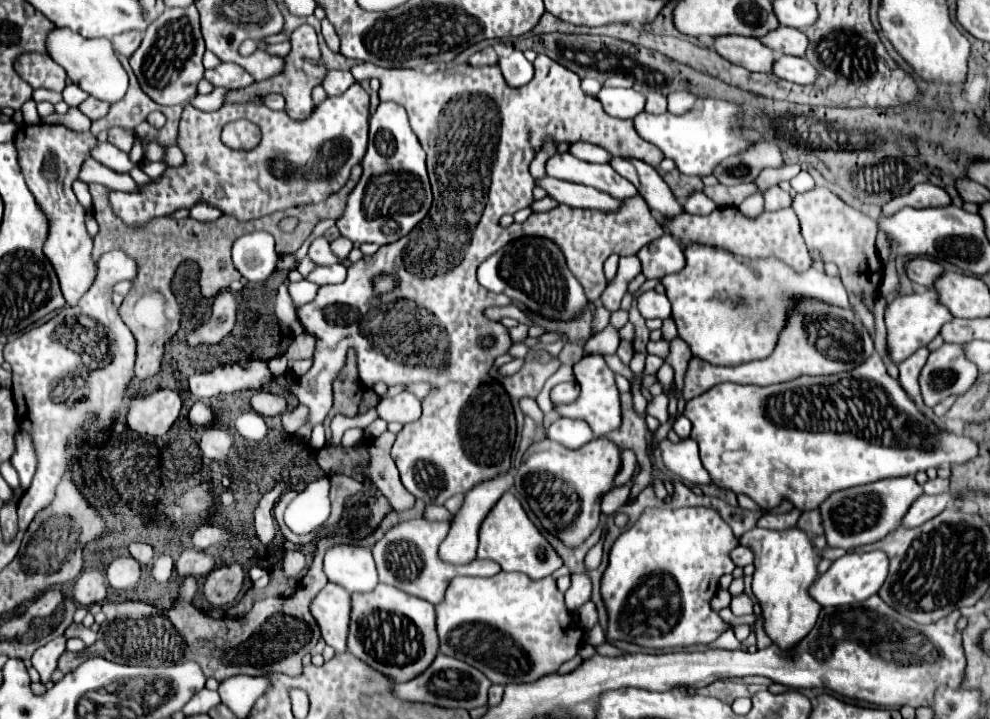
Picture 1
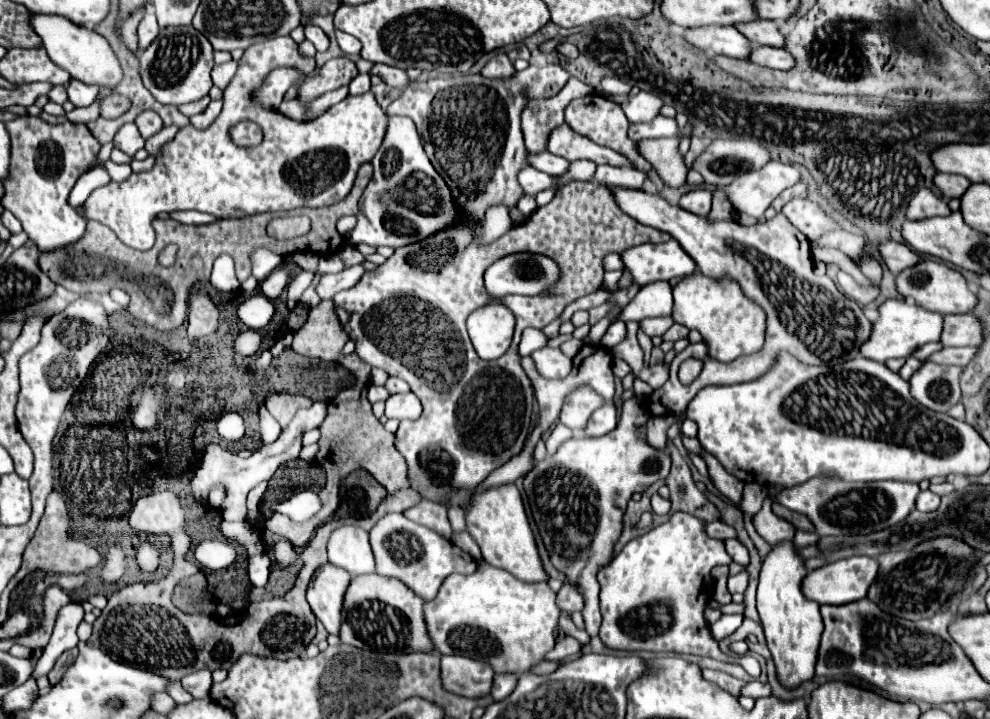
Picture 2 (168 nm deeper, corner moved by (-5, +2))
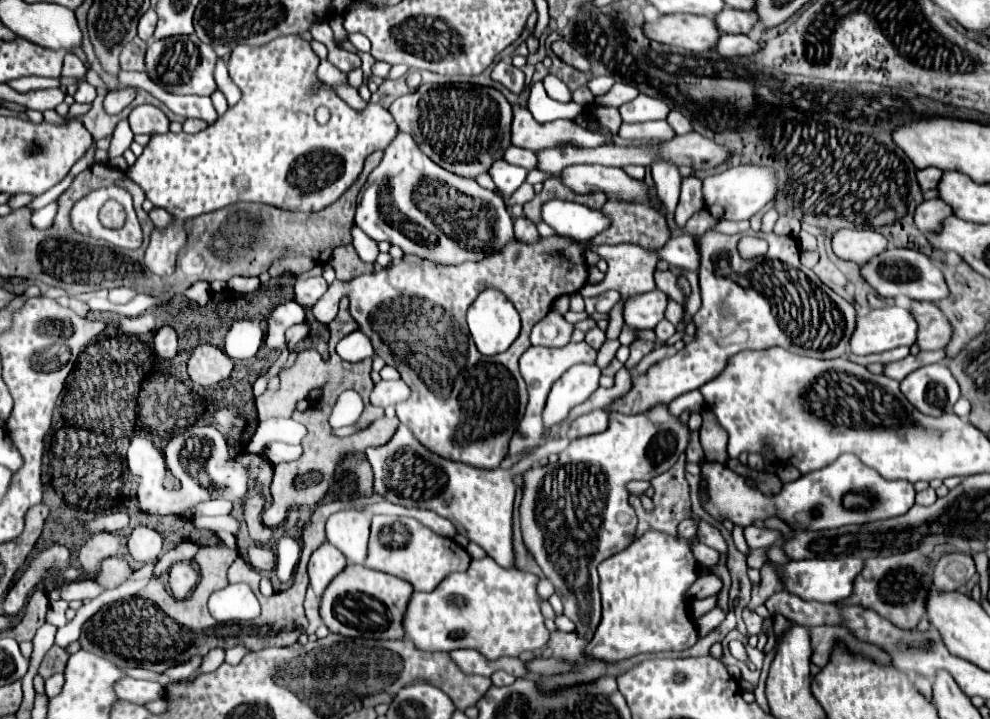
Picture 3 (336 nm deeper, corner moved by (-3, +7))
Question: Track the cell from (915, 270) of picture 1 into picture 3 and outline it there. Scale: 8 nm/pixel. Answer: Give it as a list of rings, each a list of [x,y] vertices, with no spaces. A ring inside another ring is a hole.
[[[838,229],[832,233],[832,251],[858,265],[886,249],[886,237],[872,229]]]

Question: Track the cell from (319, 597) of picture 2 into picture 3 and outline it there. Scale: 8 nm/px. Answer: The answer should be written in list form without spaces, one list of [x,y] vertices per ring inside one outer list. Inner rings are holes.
[[[328,541],[322,543],[312,553],[308,563],[308,575],[310,575],[310,585],[314,587],[316,597],[322,597],[326,583],[330,583],[330,579],[334,579],[334,575],[338,575],[344,567],[346,567],[346,557]]]

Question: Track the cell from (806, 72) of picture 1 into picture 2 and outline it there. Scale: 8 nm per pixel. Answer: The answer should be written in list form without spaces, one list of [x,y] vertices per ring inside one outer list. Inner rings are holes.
[[[770,46],[756,48],[752,52],[752,62],[766,66],[766,68],[776,68],[776,70],[792,70],[796,66],[796,60],[788,50],[770,48]]]

